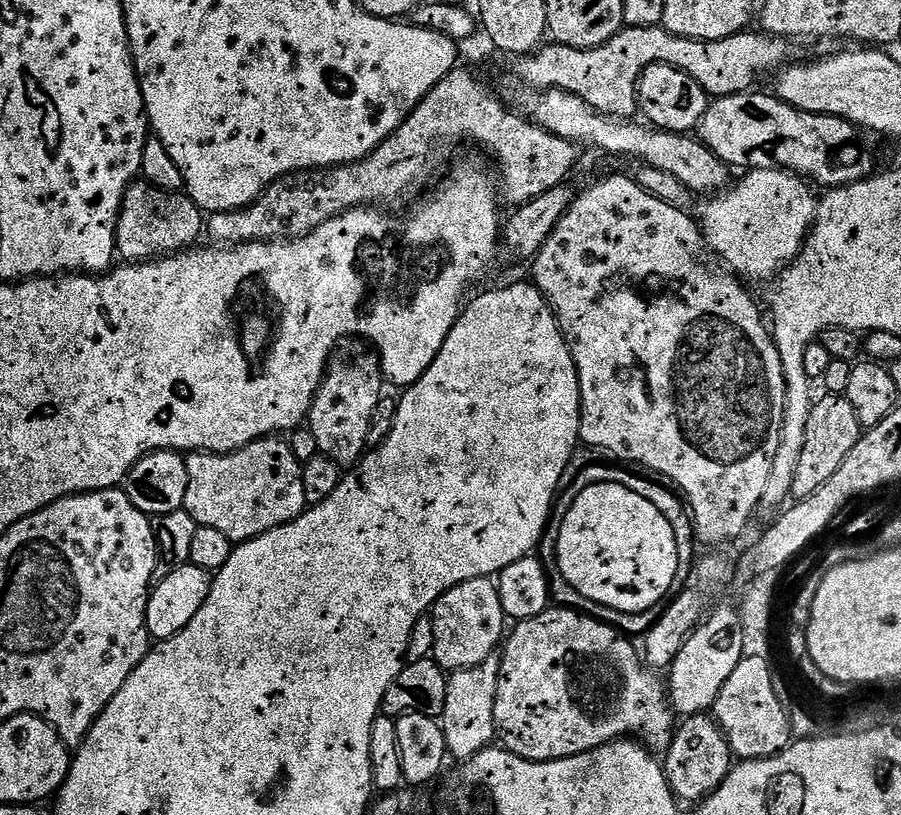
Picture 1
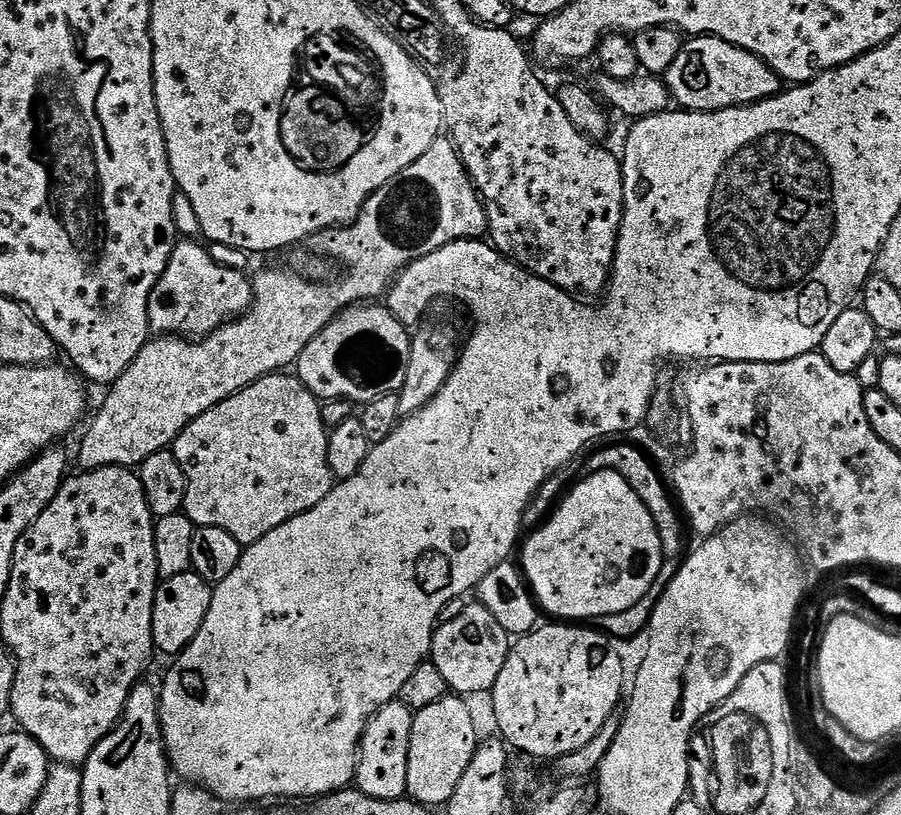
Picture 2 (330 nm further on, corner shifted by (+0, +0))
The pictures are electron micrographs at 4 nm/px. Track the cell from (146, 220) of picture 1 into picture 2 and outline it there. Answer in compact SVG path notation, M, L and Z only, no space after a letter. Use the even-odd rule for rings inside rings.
M180 242L172 252L170 262L162 278L154 286L148 303L148 323L156 334L183 334L188 338L203 338L212 335L217 328L233 323L252 307L254 293L252 280L244 277L236 268L219 264L200 242Z

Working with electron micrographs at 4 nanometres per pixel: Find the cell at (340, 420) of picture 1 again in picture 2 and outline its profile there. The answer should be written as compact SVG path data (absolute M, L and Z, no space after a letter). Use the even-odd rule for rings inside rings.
M365 302L347 308L302 350L294 365L295 375L321 401L353 400L363 406L404 389L412 361L412 336L390 309L380 306Z

